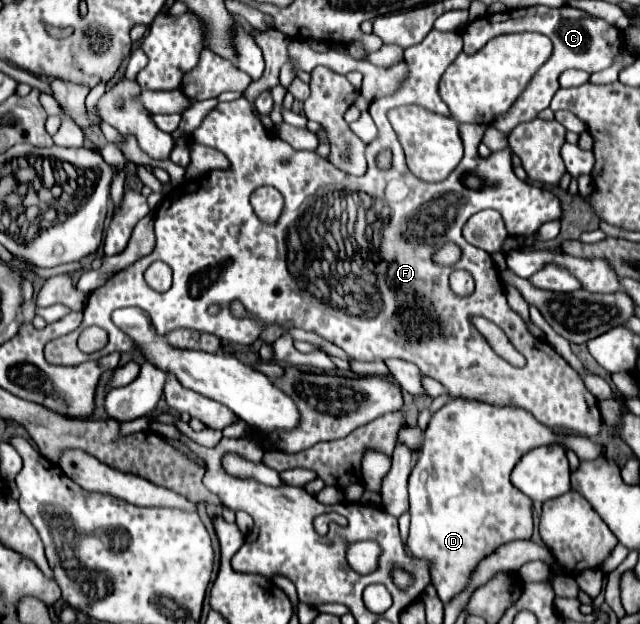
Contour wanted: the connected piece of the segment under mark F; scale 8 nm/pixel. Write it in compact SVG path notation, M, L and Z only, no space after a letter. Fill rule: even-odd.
M431 30L421 44L405 50L411 78L407 78L393 96L371 102L369 106L369 114L379 128L379 140L367 146L369 170L361 178L333 168L329 160L313 152L293 150L281 138L269 136L255 120L245 98L219 102L191 138L223 150L231 162L229 168L183 182L165 194L157 206L153 252L113 274L101 288L93 290L85 302L81 326L63 338L51 340L45 346L45 358L53 364L75 366L87 360L99 360L111 352L129 354L137 350L137 342L111 320L113 310L128 306L147 312L159 336L167 336L177 328L189 328L215 334L229 344L253 344L259 338L261 326L251 318L235 318L231 314L229 304L239 300L245 310L259 316L261 322L315 332L343 348L355 360L385 362L389 358L401 358L413 362L425 376L439 380L451 398L523 408L551 430L587 438L597 436L603 428L597 398L589 394L579 374L573 372L547 340L539 340L529 332L527 324L511 310L499 274L491 274L493 260L489 253L467 244L461 234L469 216L485 208L495 208L501 212L511 236L533 236L545 222L561 218L557 196L513 174L513 152L509 146L491 152L491 156L483 160L477 154L477 146L485 126L477 124L461 126L465 156L449 178L435 184L417 180L405 166L403 148L389 124L387 112L403 104L419 104L439 114L447 112L439 96L439 80L461 48L459 32ZM381 150L393 152L389 170L377 166ZM469 174L479 176L483 186L477 190L467 188L463 182ZM259 186L273 186L285 198L283 216L275 226L263 224L249 204L249 196ZM315 198L339 198L341 202L345 198L345 212L333 212L329 224L319 224L321 204L325 204L325 200L317 202ZM379 202L389 212L379 212ZM341 224L351 228L343 230ZM447 240L463 248L463 258L451 268L439 268L431 260L433 246L441 246ZM155 260L169 264L173 270L173 286L163 294L149 288L143 280L145 268ZM453 270L467 270L473 276L475 290L469 296L459 296L451 290L449 274ZM213 302L221 306L217 316L207 314L207 306ZM407 308L411 308L411 318L421 312L421 316L425 320L431 318L433 324L417 320L417 324L411 324L411 330L405 328L403 314ZM473 316L483 316L497 324L527 358L527 364L515 368L495 354L491 344L473 326ZM93 324L109 324L109 344L99 352L83 354L77 348L77 338Z

